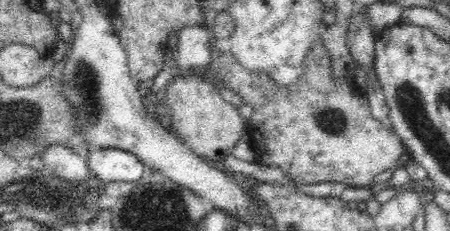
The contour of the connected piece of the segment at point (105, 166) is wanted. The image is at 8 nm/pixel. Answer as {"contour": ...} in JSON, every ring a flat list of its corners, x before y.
{"contour":[[95,148,86,158,92,177,106,184,140,182,146,174,146,167,133,154,118,148]]}

